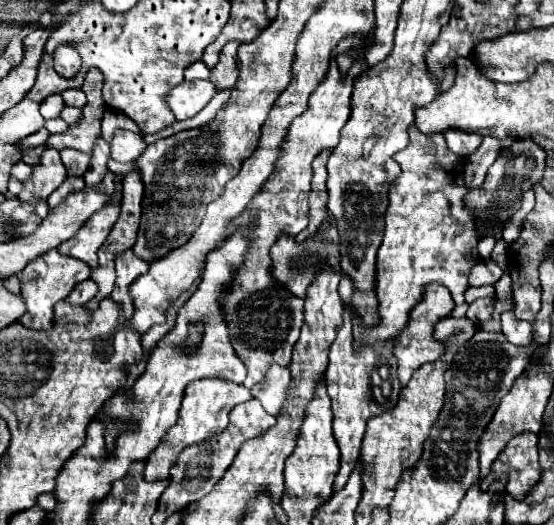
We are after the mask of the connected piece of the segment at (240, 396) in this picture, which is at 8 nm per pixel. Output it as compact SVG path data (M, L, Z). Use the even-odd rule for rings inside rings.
M198 379L198 381L188 383L184 389L184 397L182 397L176 425L166 433L166 437L160 441L158 449L148 457L146 471L144 471L146 481L166 479L170 475L168 471L170 471L172 463L176 461L178 453L184 447L220 433L228 425L228 413L232 411L232 407L238 403L244 403L248 399L252 399L252 395L244 385L238 385L238 383L232 383L226 379Z

